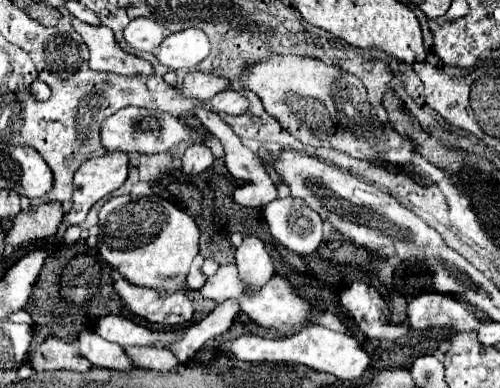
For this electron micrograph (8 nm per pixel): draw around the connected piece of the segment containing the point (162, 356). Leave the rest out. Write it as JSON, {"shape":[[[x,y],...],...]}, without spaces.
{"shape":[[[126,347],[126,353],[130,353],[136,365],[152,371],[172,371],[180,365],[176,355],[166,347]]]}

